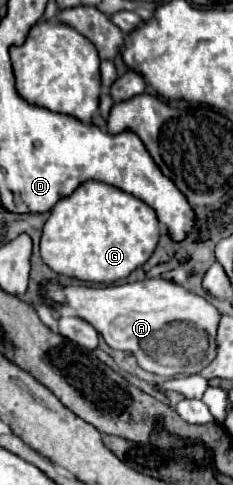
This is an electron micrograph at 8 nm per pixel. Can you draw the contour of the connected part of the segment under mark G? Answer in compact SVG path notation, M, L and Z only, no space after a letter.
M88 180L50 210L40 238L40 256L56 274L112 284L142 266L152 256L158 238L160 222L146 202L110 184Z

